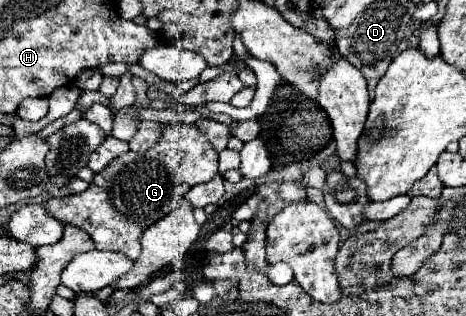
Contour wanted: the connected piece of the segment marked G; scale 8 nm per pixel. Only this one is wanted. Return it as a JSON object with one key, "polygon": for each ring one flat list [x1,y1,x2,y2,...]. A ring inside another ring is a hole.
{"polygon":[[167,123,161,141,145,153,125,153,113,159,105,171,95,175,85,193,49,199,43,207,59,217,61,223,73,223,85,229,97,249,125,253,131,261,141,255,141,233,173,211,181,197,197,183,207,183,217,175,217,151,205,135,193,125],[119,175,119,183,117,183],[119,193,119,207,117,207]]}

